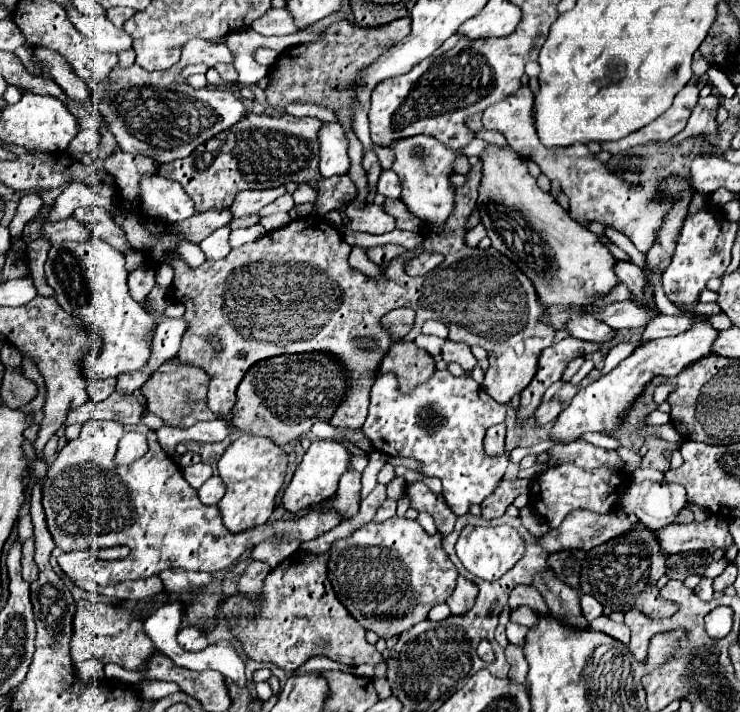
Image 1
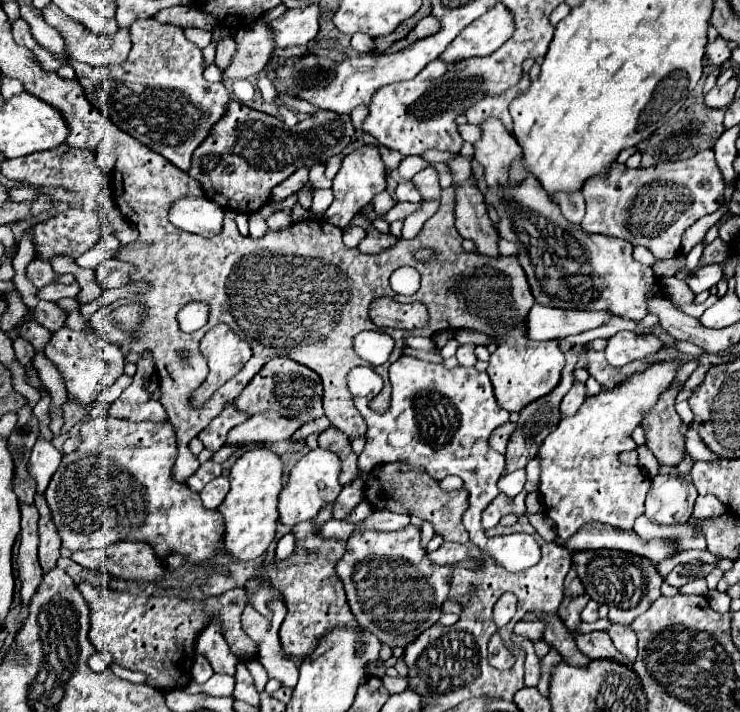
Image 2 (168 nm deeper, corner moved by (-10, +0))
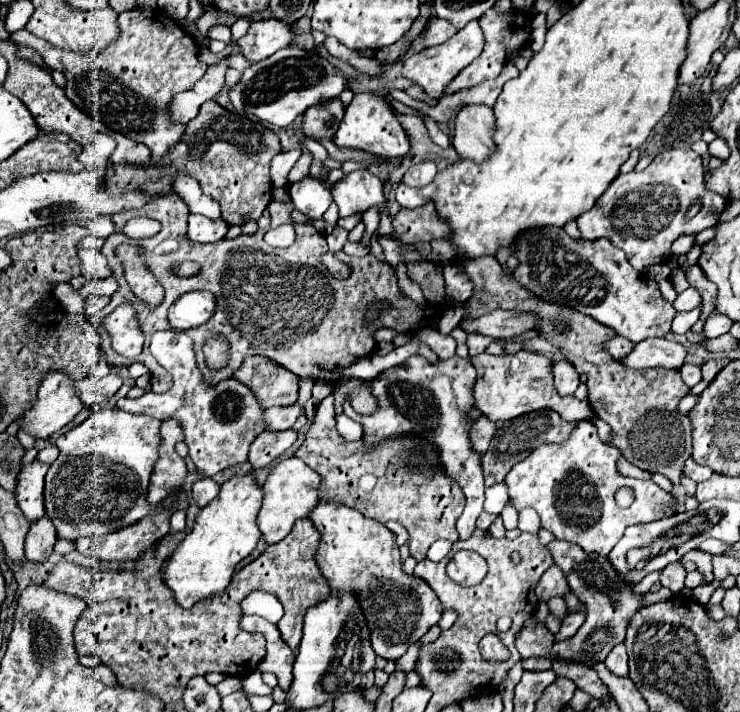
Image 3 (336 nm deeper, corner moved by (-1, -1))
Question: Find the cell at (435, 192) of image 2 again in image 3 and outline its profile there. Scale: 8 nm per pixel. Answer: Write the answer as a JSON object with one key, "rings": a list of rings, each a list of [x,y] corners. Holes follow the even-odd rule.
{"rings":[[[421,162],[421,164],[415,164],[407,170],[407,174],[403,176],[403,182],[407,186],[427,186],[437,174],[437,166],[433,162]]]}

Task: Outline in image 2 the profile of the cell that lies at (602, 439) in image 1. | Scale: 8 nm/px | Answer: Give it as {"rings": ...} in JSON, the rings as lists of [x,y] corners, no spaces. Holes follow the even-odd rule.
{"rings":[[[644,445],[638,447],[636,451],[638,451],[638,455],[640,455],[638,467],[640,467],[642,471],[646,471],[650,477],[654,477],[654,475],[658,473],[658,461],[656,461],[656,457],[654,457],[654,455],[650,453],[650,449],[646,449]]]}

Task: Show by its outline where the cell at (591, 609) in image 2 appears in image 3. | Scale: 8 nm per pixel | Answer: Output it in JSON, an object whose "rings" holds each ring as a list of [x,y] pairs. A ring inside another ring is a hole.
{"rings":[[[579,612],[573,614],[573,616],[567,616],[567,618],[563,620],[563,624],[561,624],[561,630],[555,634],[555,642],[561,642],[561,640],[569,640],[569,638],[573,638],[575,632],[579,630],[579,626],[583,624],[583,620],[585,620],[585,616],[581,616]]]}

